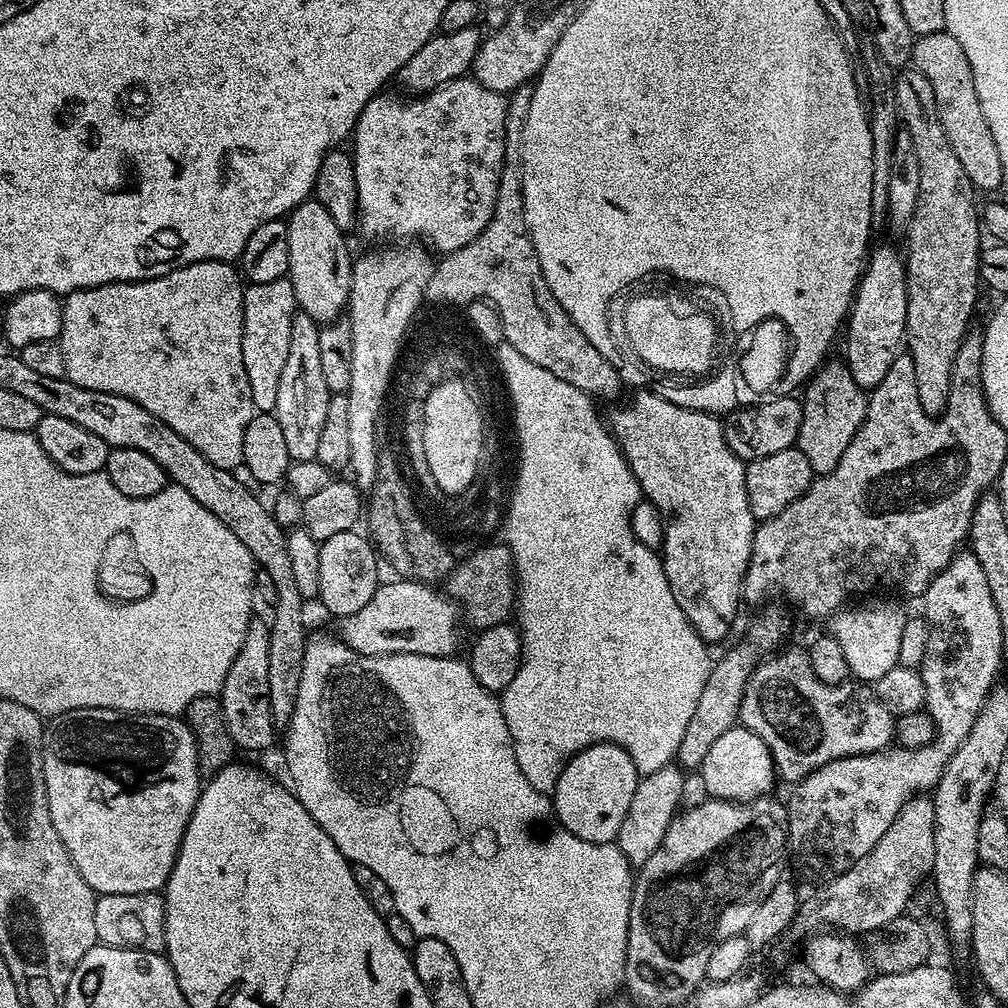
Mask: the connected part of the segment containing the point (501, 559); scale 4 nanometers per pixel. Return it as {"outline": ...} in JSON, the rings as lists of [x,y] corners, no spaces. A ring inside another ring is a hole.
{"outline":[[[489,548],[479,552],[475,559],[465,555],[461,564],[459,561],[443,581],[442,588],[458,605],[463,619],[467,623],[469,620],[476,630],[483,630],[495,624],[503,624],[513,615],[516,603],[515,578],[512,552],[506,552],[502,548]]]}

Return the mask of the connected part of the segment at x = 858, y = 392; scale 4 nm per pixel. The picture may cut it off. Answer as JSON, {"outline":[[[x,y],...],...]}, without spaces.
{"outline":[[[843,359],[831,360],[816,369],[803,389],[802,426],[795,443],[795,447],[806,454],[806,462],[810,462],[812,471],[816,474],[829,472],[838,466],[838,458],[846,454],[846,446],[850,446],[854,434],[858,434],[868,409],[865,389],[854,382],[854,374],[850,374],[847,363]]]}

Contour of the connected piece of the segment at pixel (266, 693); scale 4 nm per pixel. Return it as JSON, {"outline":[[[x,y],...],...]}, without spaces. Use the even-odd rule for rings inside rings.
{"outline":[[[254,618],[248,624],[246,638],[235,656],[220,691],[221,708],[228,736],[237,749],[260,752],[268,749],[278,735],[270,714],[270,680],[267,677],[269,660],[269,623]]]}

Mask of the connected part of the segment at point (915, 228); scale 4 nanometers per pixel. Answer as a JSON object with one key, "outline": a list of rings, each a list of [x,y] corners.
{"outline":[[[905,66],[895,73],[892,89],[896,95],[896,110],[903,131],[908,132],[910,134],[910,142],[914,142],[914,155],[918,157],[919,171],[918,206],[914,206],[912,220],[906,229],[906,235],[908,235],[908,252],[906,251],[906,259],[904,261],[904,269],[906,270],[906,326],[904,327],[906,352],[914,362],[914,378],[918,386],[918,402],[922,406],[922,410],[927,416],[939,417],[940,413],[944,411],[944,407],[948,405],[948,395],[952,393],[954,362],[958,358],[958,350],[964,345],[964,337],[970,331],[968,323],[971,322],[972,311],[976,308],[976,299],[979,298],[980,292],[982,293],[982,281],[980,279],[982,220],[978,215],[978,204],[976,208],[976,200],[972,197],[974,189],[970,178],[966,178],[966,170],[962,170],[962,162],[958,162],[958,157],[955,156],[954,150],[950,146],[950,138],[946,138],[946,130],[942,130],[942,118],[938,118],[938,102],[934,98],[934,89],[930,86],[930,78],[926,78],[926,74],[922,74],[914,66]]]}

